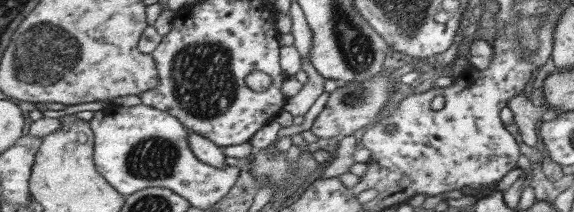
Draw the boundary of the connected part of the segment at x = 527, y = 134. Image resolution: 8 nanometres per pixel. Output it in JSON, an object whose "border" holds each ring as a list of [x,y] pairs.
{"border":[[[518,92],[512,96],[507,103],[507,108],[510,108],[513,114],[514,123],[517,125],[520,143],[527,154],[533,157],[536,152],[534,144],[537,142],[537,134],[535,134],[535,126],[537,120],[543,119],[544,116],[554,113],[553,107],[548,107],[545,103],[541,106],[533,106],[532,102],[527,98],[527,95]]]}

